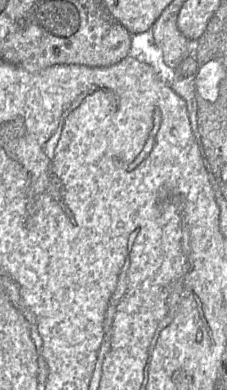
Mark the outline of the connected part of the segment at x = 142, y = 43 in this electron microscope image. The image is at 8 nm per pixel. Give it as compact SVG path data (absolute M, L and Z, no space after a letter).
M152 27L146 32L131 35L129 56L151 66L167 86L179 78L185 78L165 64L163 51L155 43Z

